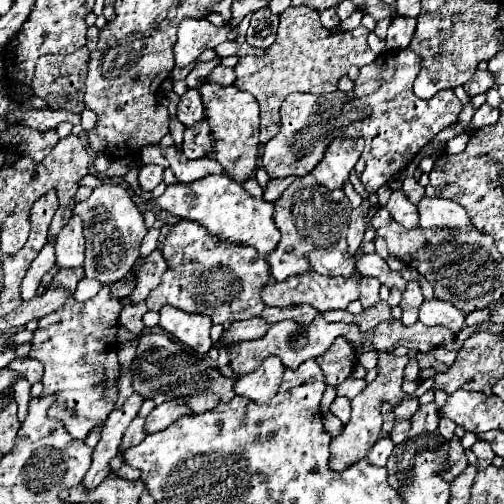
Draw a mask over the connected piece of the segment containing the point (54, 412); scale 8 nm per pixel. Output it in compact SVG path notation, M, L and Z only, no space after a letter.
M82 267L80 269L60 269L54 275L50 289L64 289L68 293L68 301L58 311L54 311L38 321L38 329L34 331L34 337L32 337L32 349L28 353L30 359L38 359L44 365L44 377L42 377L44 391L40 393L40 397L46 397L46 395L56 397L56 401L48 409L48 417L60 421L74 439L86 439L92 429L100 427L106 421L106 417L110 415L110 411L114 409L114 403L118 399L120 363L118 363L118 355L116 355L118 353L116 333L118 333L118 315L124 307L122 299L114 297L108 285L102 287L96 297L92 297L84 303L76 301L74 291L82 277L84 277Z

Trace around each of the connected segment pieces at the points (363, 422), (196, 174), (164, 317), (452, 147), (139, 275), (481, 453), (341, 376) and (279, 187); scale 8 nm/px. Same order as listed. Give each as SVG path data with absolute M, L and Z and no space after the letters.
M382 353L380 355L380 359L378 359L380 375L358 397L352 399L352 419L350 419L350 423L346 423L344 431L338 437L334 437L332 443L330 443L330 469L332 471L344 471L350 465L354 465L354 463L358 463L358 461L368 457L368 451L380 439L380 431L382 431L380 405L382 405L382 401L388 401L390 405L398 405L400 401L411 397L418 398L432 388L434 376L422 381L414 394L407 395L404 393L402 391L402 381L404 381L404 367L406 367L406 363L408 363L408 357L396 357L392 353Z
M156 145L156 147L162 149L164 157L170 161L170 167L172 167L172 171L180 183L192 183L192 181L208 177L212 173L224 173L222 165L216 159L202 157L202 159L190 161L176 147L168 147L168 149L164 149L162 145Z
M170 305L160 309L160 327L198 353L210 351L212 347L210 327L212 325L212 319L207 315L180 313L180 309L172 309Z
M461 133L460 135L450 139L448 145L445 147L446 154L459 154L466 148L470 136L466 133Z
M154 249L146 257L138 257L134 267L136 267L136 289L128 299L132 303L140 303L160 283L160 277L164 275L164 271L168 267L166 267L166 261L164 261L160 249Z
M476 441L476 443L472 445L472 451L474 451L474 455L478 457L478 463L476 463L478 471L486 469L486 467L492 463L492 459L494 459L494 453L492 453L490 445L484 445L482 441Z
M340 337L340 341L336 341L336 345L332 345L332 349L328 349L328 353L324 353L316 359L316 363L320 365L320 369L324 373L326 385L340 385L346 377L350 377L350 373L356 365L356 353L354 353L354 347L350 347Z
M288 177L288 179L270 179L270 183L268 183L266 189L264 189L264 199L266 199L268 203L274 203L274 201L280 197L280 193L282 193L288 185L292 185L294 179L296 179L296 177Z

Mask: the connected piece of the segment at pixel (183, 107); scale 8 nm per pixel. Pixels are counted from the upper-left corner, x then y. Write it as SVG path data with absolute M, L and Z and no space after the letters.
M188 89L178 103L178 121L184 123L186 127L192 127L200 123L202 117L204 117L204 107L200 101L200 93L198 89Z

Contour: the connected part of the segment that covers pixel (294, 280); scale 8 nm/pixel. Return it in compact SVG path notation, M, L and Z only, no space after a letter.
M304 273L304 275L294 275L290 277L290 281L282 281L280 287L274 287L278 281L274 281L274 277L270 275L268 279L268 287L262 291L262 301L268 307L292 307L292 305L312 305L316 311L324 313L324 311L336 311L336 309L346 309L350 301L360 299L364 309L374 307L380 297L378 297L378 289L380 289L380 281L370 279L370 277L362 277L360 273L354 273L352 277L322 277L318 273Z

